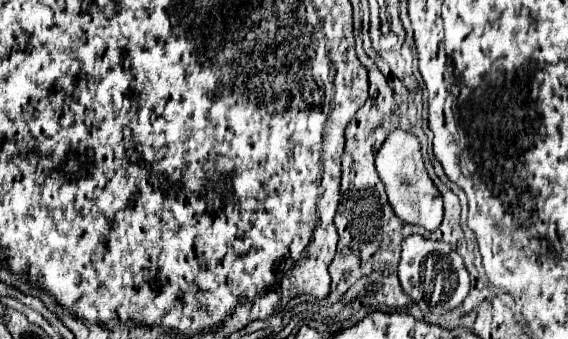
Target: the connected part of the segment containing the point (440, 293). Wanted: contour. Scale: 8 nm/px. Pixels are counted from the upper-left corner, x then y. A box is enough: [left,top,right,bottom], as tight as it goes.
[398,236,470,314]

